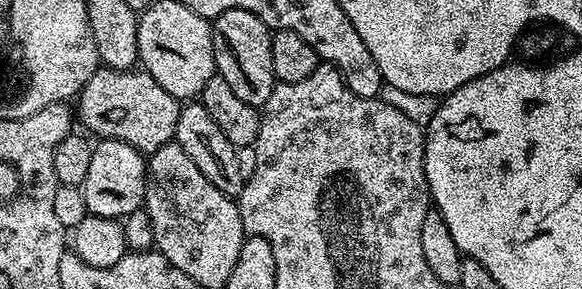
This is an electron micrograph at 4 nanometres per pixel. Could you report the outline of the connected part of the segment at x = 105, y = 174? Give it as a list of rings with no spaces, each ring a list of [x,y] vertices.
[[[100,139],[91,152],[87,180],[81,187],[89,213],[123,220],[145,204],[146,155],[123,140]]]

